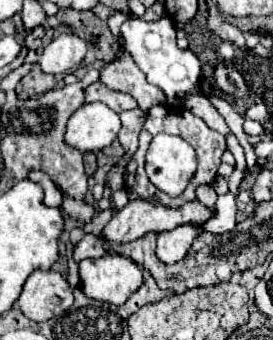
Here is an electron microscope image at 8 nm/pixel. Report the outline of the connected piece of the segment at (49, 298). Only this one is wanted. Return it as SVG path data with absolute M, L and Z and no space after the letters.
M34 270L18 298L22 312L34 322L44 322L62 314L72 302L70 284L54 270Z

